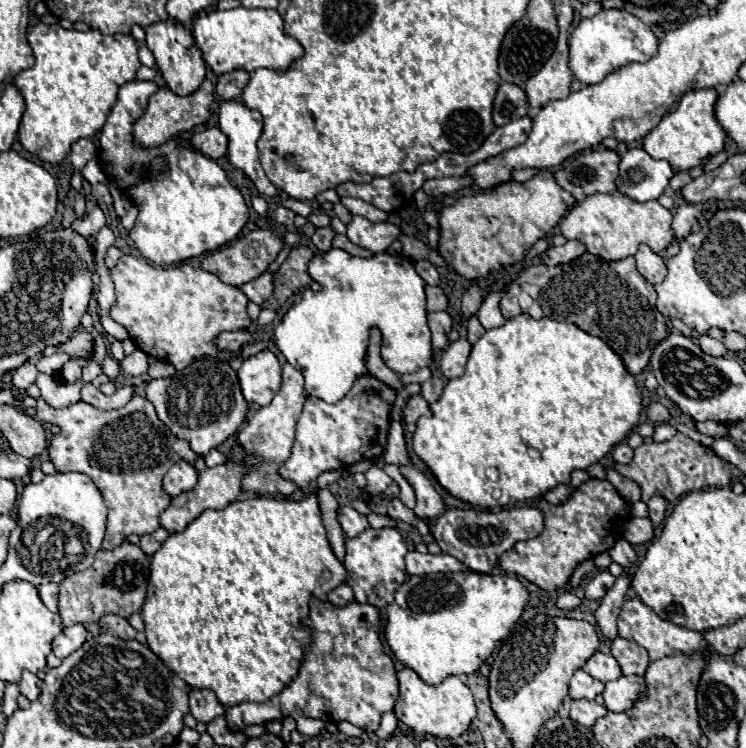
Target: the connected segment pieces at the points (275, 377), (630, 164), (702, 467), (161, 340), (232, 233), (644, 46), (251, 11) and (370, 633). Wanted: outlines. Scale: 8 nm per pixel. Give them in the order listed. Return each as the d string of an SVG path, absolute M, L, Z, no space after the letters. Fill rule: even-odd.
M262 350L246 358L242 368L238 370L240 388L246 402L258 406L270 404L274 394L280 390L282 384L280 374L282 374L280 362L270 350Z
M632 148L620 162L618 190L636 202L646 202L658 198L672 176L674 170L668 162L654 160L644 148Z
M676 434L672 440L662 444L642 444L634 450L634 458L628 464L616 464L614 466L622 476L632 478L642 488L642 500L648 502L654 494L664 496L666 500L678 500L680 496L702 490L710 486L730 486L730 464L718 458L710 448L690 440L684 434Z
M126 254L118 260L118 264L110 270L112 282L116 286L116 304L110 310L110 316L120 322L128 334L132 334L134 342L138 344L140 350L146 354L172 362L176 370L184 370L194 362L196 358L202 356L218 356L218 348L212 344L212 340L226 330L244 330L250 326L250 318L246 314L246 304L248 298L234 286L228 286L220 282L220 278L212 272L206 272L202 268L194 268L190 264L182 266L170 266L170 268L152 268L146 264L146 260Z
M128 82L120 88L118 102L100 130L98 162L108 180L138 206L130 238L140 254L156 266L168 266L234 240L248 222L248 206L240 190L230 184L226 172L212 158L194 150L184 138L170 138L156 148L142 148L134 142L134 124L156 90L154 82ZM154 158L164 158L168 164L162 172L146 174Z
M602 10L594 18L582 18L570 34L570 68L582 84L598 84L610 72L630 62L646 62L656 56L658 38L650 26L626 10Z
M234 8L234 10L210 10L196 16L192 34L198 48L204 54L204 62L216 76L232 70L254 72L258 68L286 70L296 58L304 56L304 48L296 38L284 32L284 20L278 10L266 8Z
M314 596L310 600L310 616L304 624L312 628L314 638L294 682L266 702L244 702L232 706L226 712L228 726L232 730L242 730L248 724L266 724L284 717L297 720L306 716L329 723L345 720L364 732L376 732L382 714L394 710L398 698L396 668L380 640L378 608L356 600L338 608L328 600Z

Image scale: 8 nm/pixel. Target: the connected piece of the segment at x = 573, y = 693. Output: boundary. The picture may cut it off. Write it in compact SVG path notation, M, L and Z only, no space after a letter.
M576 670L572 680L570 680L570 698L584 698L584 700L594 700L598 694L602 694L604 684L584 670Z

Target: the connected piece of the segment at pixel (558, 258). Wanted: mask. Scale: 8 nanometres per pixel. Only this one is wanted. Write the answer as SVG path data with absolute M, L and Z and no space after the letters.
M568 240L564 246L550 246L544 258L546 266L558 266L558 264L568 264L582 256L586 252L586 246L580 240Z

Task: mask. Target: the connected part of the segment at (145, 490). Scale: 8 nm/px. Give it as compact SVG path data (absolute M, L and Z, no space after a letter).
M138 394L126 406L110 412L102 412L86 402L54 410L38 398L36 418L60 426L60 434L52 438L52 448L48 448L56 470L84 472L102 492L108 506L108 526L102 544L106 550L120 546L130 534L152 534L160 526L160 512L170 504L170 496L162 490L164 474L180 460L196 460L196 454L190 454L190 444L172 436L156 416L154 406Z

